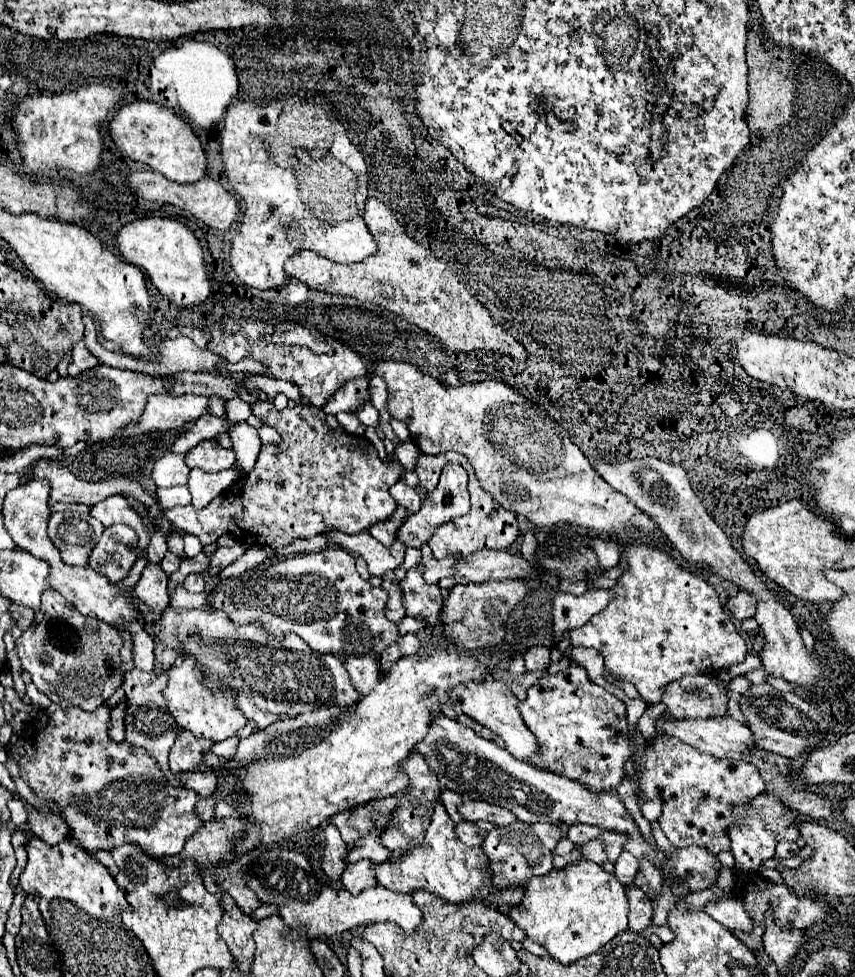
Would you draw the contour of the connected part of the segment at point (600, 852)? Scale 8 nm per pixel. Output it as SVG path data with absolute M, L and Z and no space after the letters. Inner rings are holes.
M592 840L592 842L584 844L580 850L582 850L582 854L584 854L586 858L590 858L590 860L592 860L592 862L596 862L596 864L602 864L602 862L606 860L604 844L602 844L600 840Z

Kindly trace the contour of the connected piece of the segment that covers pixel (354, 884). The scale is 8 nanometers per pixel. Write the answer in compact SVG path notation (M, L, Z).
M350 866L342 874L342 884L348 892L358 894L360 890L364 890L368 886L376 886L376 880L368 870L364 870L364 866Z

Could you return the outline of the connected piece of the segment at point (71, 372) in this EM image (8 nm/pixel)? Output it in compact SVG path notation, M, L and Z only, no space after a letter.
M78 342L72 348L72 362L68 364L68 376L78 376L94 366L98 366L98 360L84 348L84 342Z

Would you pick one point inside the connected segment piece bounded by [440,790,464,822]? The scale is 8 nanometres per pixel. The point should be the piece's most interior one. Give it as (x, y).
(451, 799)

